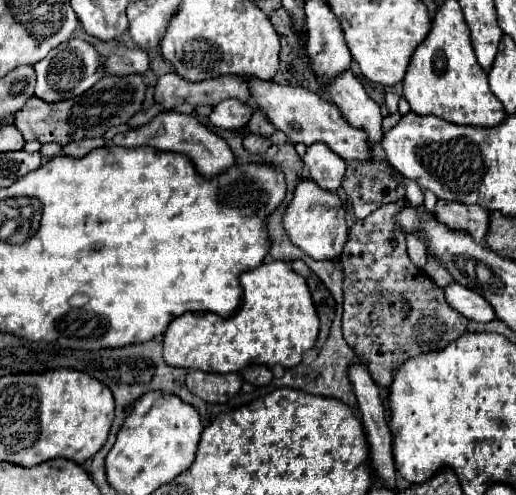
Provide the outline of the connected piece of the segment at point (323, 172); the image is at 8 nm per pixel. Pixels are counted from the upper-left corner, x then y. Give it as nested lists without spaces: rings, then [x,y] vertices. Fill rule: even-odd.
[[[317,142],[307,148],[303,162],[309,168],[309,178],[313,182],[317,182],[323,190],[329,190],[329,192],[339,190],[345,170],[347,170],[347,164],[341,156],[337,156],[325,144]]]

